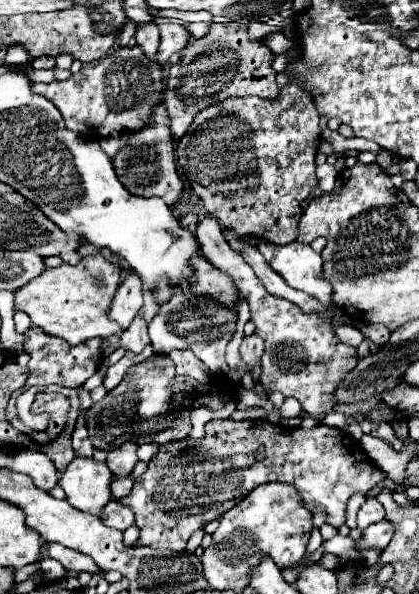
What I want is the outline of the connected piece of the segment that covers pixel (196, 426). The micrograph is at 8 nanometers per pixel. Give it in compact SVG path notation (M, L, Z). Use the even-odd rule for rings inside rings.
M199 406L199 408L193 408L191 410L191 424L193 424L193 430L191 434L183 440L187 446L197 442L197 440L203 440L205 438L205 424L211 422L211 420L217 420L217 418L227 418L227 414L221 414L221 410L211 410L209 406Z

